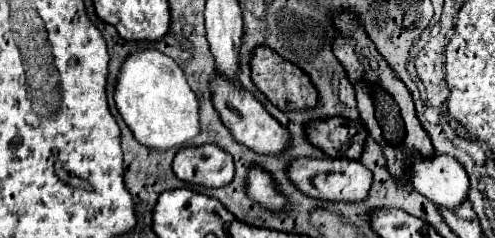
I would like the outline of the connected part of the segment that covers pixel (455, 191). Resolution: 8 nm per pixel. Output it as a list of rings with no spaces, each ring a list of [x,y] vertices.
[[[436,155],[432,161],[414,159],[414,167],[410,167],[410,181],[420,195],[440,209],[454,211],[468,199],[468,173],[448,155]]]

